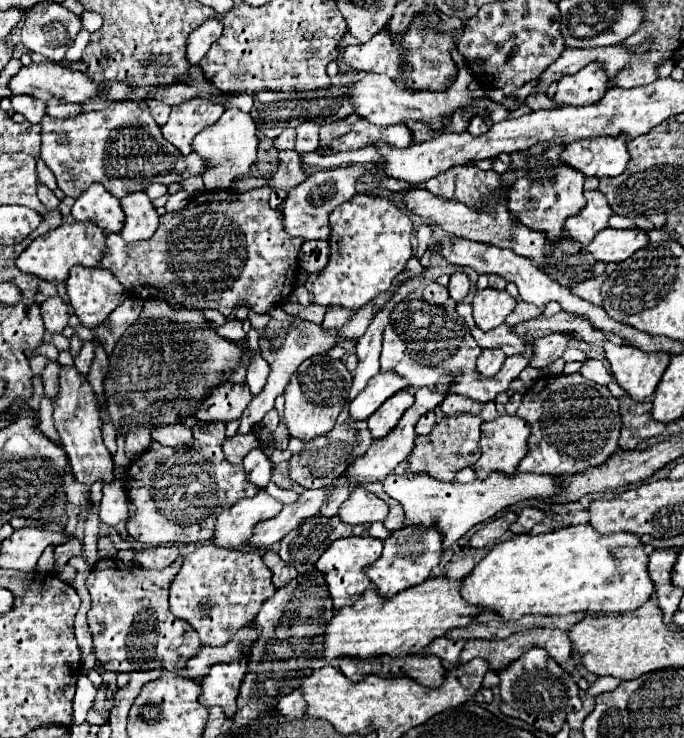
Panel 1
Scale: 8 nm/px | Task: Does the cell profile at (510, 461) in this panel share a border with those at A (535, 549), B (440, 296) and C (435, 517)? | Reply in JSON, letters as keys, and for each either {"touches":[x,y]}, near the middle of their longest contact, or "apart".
{"A":"apart","B":"apart","C":{"touches":[496,472]}}

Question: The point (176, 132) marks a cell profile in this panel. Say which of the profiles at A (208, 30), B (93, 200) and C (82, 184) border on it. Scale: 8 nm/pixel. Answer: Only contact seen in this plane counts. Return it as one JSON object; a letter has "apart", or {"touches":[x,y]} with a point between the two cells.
{"A":"apart","B":"apart","C":{"touches":[174,145]}}

